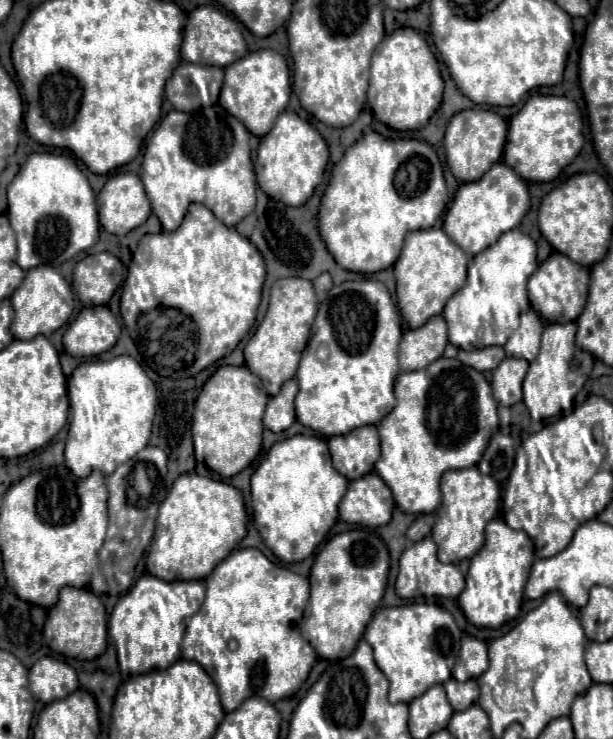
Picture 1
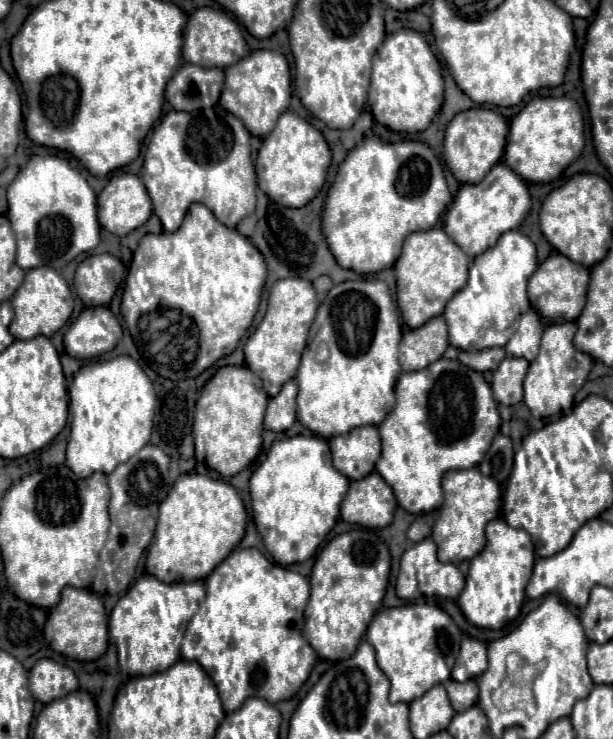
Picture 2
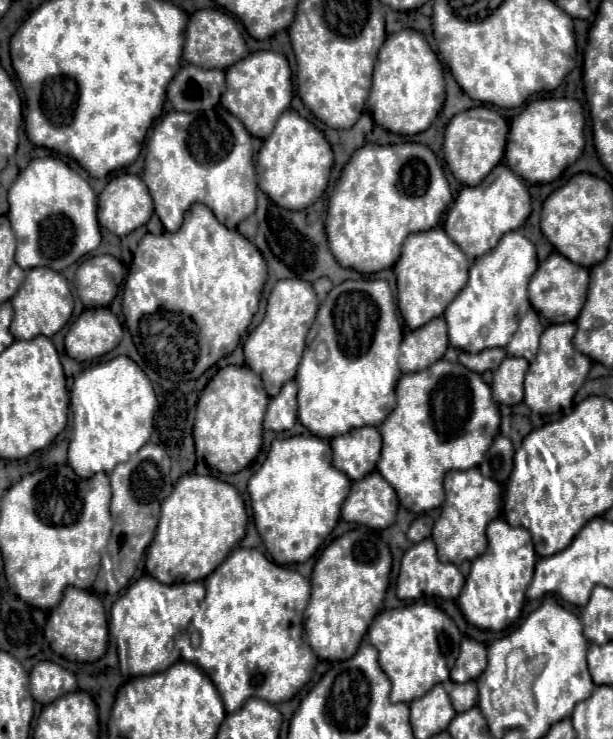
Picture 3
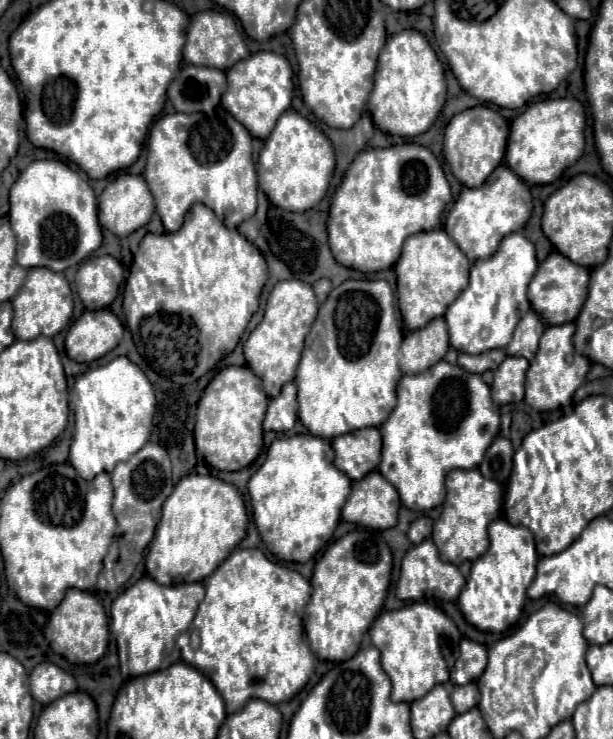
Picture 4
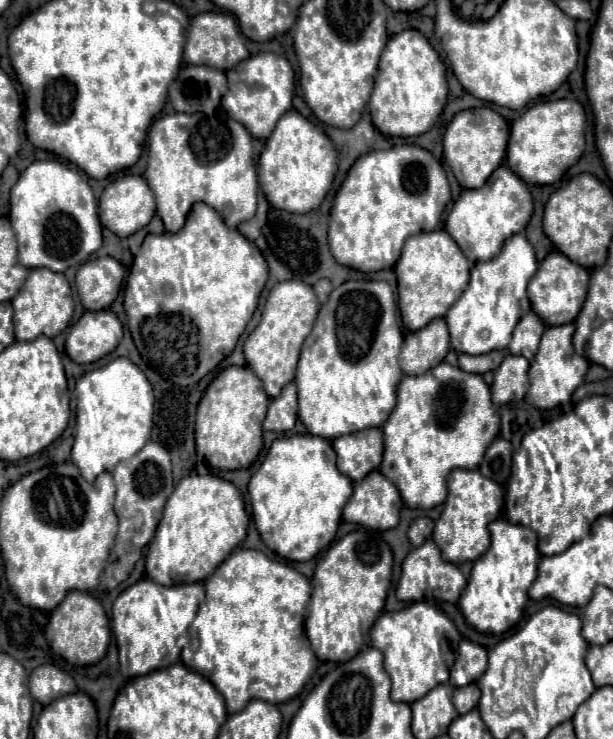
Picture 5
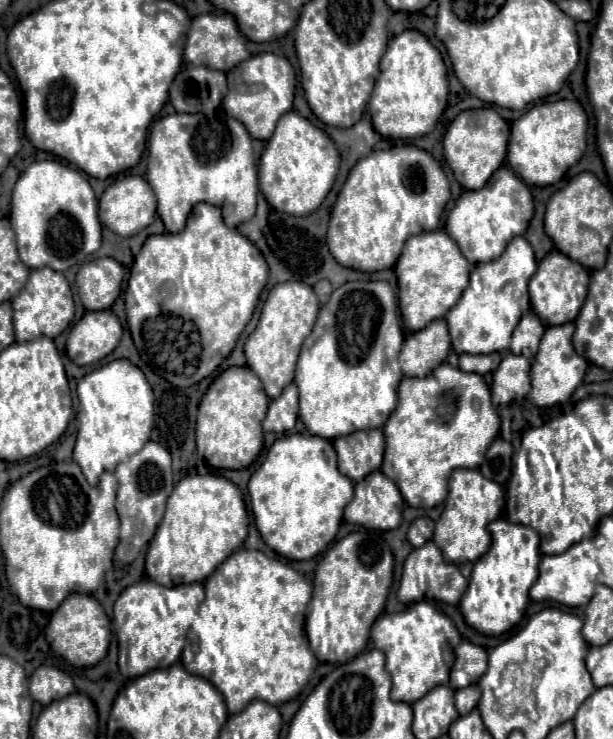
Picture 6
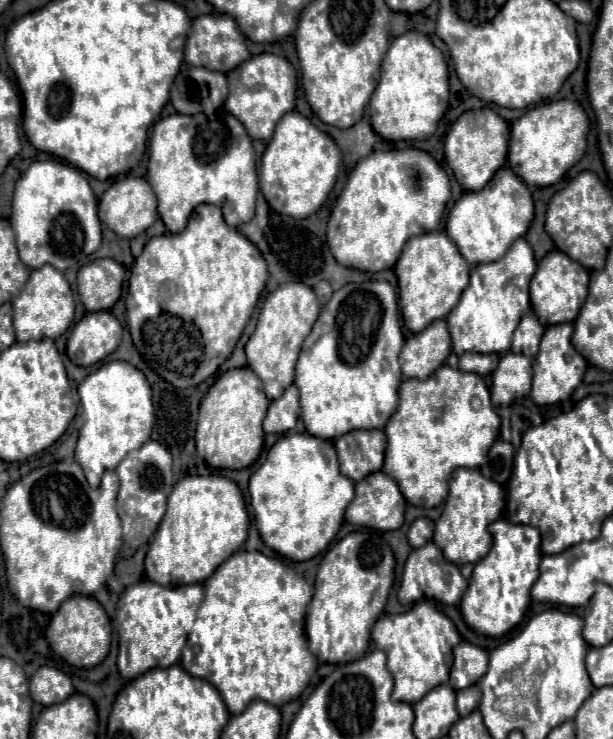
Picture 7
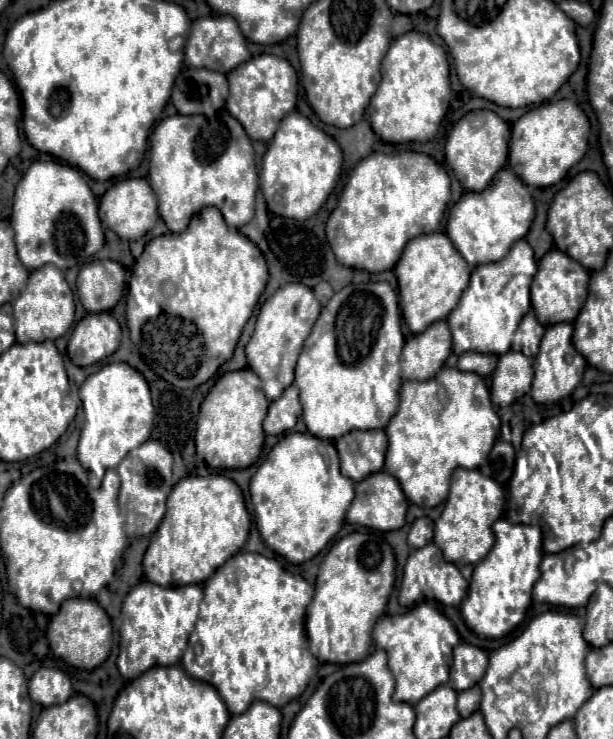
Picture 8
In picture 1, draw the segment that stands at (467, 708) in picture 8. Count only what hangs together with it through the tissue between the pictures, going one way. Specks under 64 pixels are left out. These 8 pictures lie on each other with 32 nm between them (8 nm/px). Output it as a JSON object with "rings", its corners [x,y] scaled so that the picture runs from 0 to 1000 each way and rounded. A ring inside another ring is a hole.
{"rings":[[[734,917],[734,920],[724,923],[724,931],[728,931],[731,947],[734,947],[734,953],[737,953],[737,958],[741,958],[744,963],[750,963],[750,961],[767,958],[770,953],[777,953],[777,947],[780,947],[780,942],[783,942],[783,934],[780,934],[777,920],[747,923],[747,920]]]}

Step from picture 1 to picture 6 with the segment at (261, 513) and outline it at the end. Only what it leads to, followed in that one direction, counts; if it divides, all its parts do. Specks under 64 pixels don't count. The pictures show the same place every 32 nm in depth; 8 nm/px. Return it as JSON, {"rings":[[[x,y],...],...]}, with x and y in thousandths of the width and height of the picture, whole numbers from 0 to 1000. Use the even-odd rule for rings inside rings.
{"rings":[[[473,587],[454,593],[444,601],[431,628],[411,641],[405,666],[411,671],[411,693],[414,693],[418,714],[427,731],[434,733],[434,739],[470,758],[506,758],[548,728],[561,687],[568,677],[574,677],[577,652],[551,639],[548,609],[538,595],[509,587]]]}

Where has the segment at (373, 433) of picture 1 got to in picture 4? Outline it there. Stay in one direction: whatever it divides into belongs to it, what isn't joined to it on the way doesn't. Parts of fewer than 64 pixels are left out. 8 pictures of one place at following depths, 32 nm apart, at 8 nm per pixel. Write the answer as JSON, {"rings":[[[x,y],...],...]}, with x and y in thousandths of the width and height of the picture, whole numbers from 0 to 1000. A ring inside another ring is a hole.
{"rings":[[[591,579],[542,595],[548,612],[548,633],[574,650],[594,647],[620,628],[623,590],[617,579]]]}

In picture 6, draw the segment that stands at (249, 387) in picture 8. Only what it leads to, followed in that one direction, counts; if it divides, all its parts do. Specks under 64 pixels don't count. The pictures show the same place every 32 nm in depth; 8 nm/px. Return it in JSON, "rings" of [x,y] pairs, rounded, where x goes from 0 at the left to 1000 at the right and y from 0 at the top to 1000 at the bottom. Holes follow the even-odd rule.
{"rings":[[[405,495],[365,501],[346,517],[346,522],[339,525],[339,530],[333,533],[333,539],[330,539],[326,549],[323,549],[323,568],[320,568],[318,583],[320,612],[323,617],[328,621],[333,620],[336,628],[349,635],[395,636],[395,633],[405,633],[418,622],[424,609],[427,609],[427,595],[431,595],[427,568],[434,563],[437,547],[440,547],[440,541],[437,541],[434,530],[427,528],[424,512]]]}

